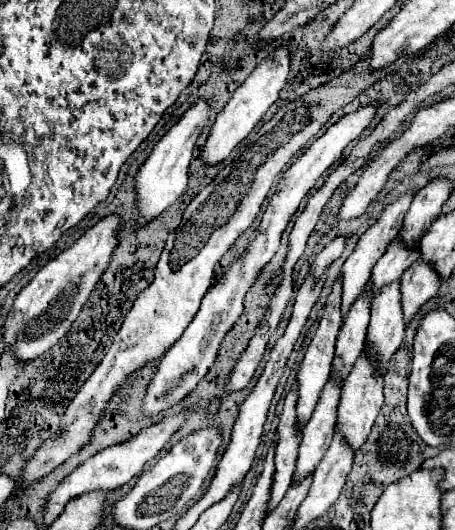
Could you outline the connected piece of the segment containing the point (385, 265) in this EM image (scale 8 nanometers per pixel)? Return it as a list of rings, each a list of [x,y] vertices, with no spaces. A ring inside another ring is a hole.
[[[394,239],[372,269],[374,293],[378,293],[384,285],[400,279],[402,273],[418,259],[418,253],[420,253],[420,241],[416,241],[416,249],[404,249],[404,245],[400,245],[400,241]]]

